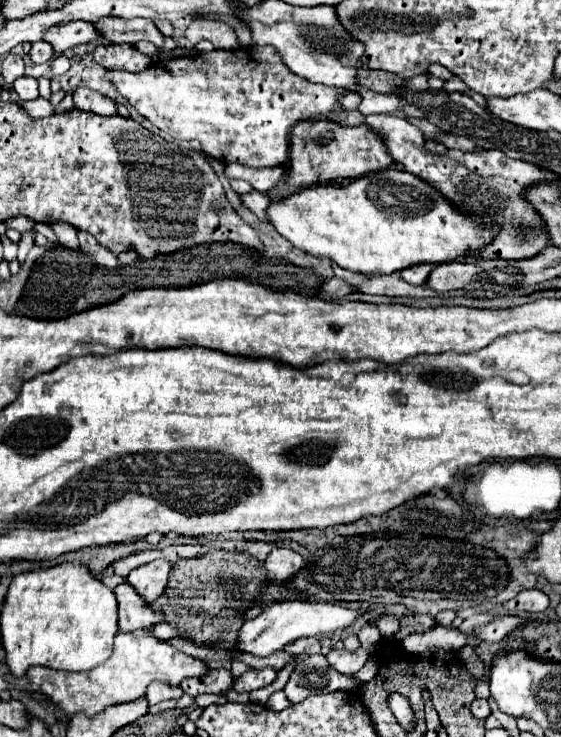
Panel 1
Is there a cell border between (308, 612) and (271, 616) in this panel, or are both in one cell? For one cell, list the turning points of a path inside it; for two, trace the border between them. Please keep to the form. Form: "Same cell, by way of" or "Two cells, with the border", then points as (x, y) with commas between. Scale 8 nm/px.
Same cell, by way of (290, 614)

